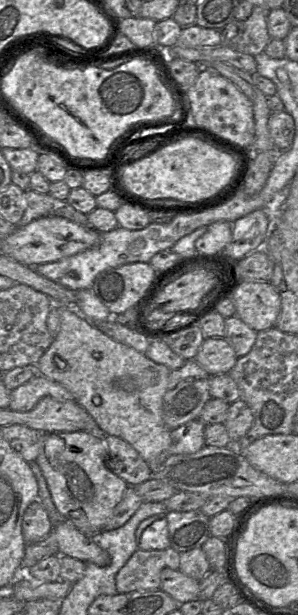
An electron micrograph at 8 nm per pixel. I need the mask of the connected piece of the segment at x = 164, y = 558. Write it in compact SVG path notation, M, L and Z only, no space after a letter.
M168 547L163 550L137 549L115 577L117 593L160 589L160 573L164 568L178 570L180 553Z

